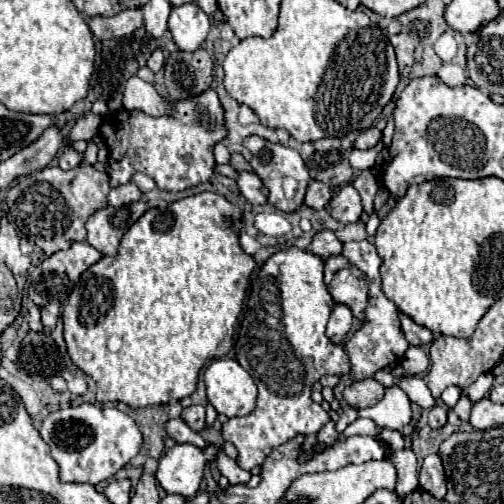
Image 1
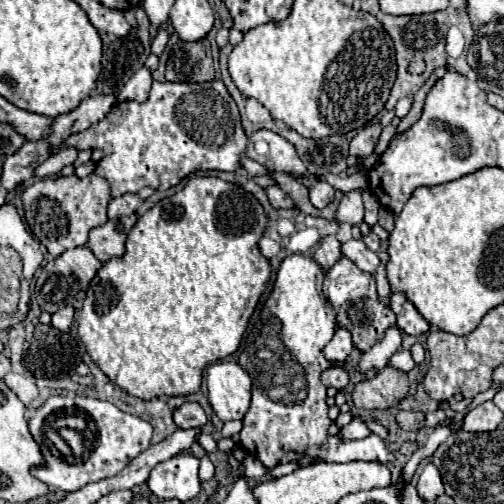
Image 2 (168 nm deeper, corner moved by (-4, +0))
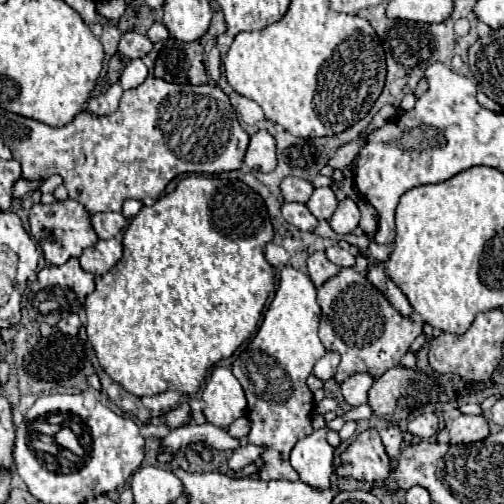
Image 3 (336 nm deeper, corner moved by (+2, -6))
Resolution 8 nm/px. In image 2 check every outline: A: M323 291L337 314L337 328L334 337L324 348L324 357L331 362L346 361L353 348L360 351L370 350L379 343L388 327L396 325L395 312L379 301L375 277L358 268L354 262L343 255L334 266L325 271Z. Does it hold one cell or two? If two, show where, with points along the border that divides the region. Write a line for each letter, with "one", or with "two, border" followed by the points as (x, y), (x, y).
A: two, border (337, 327), (342, 326), (351, 334), (351, 340), (355, 347)

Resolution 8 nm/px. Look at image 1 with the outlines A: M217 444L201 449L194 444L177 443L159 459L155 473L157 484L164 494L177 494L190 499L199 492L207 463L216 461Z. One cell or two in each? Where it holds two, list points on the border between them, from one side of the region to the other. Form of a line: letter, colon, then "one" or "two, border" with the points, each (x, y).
A: one

